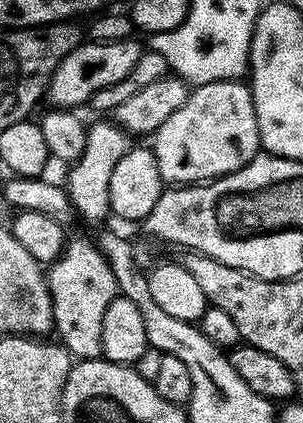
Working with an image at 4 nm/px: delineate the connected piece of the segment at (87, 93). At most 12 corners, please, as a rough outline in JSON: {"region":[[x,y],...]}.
{"region":[[137,39],[79,44],[56,66],[48,100],[85,105],[128,78]]}

